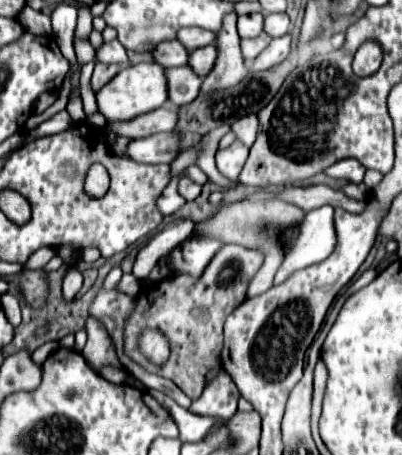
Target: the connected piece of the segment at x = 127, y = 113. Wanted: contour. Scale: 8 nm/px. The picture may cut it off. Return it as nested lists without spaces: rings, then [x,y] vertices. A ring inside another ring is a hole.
[[[138,63],[122,69],[108,85],[104,85],[96,97],[100,113],[106,117],[106,127],[104,133],[108,135],[108,145],[114,147],[116,135],[110,129],[110,123],[120,123],[120,121],[130,121],[138,115],[150,113],[158,107],[162,107],[168,101],[168,83],[162,65],[158,63]]]

